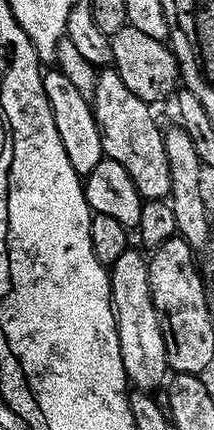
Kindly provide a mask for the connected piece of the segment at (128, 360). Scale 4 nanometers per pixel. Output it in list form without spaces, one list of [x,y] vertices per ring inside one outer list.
[[[128,246],[125,254],[121,254],[121,258],[110,265],[111,302],[115,310],[117,338],[121,342],[121,358],[128,381],[140,392],[154,393],[168,383],[169,369],[165,334],[161,334],[161,322],[157,306],[153,306],[153,294],[149,286],[148,257],[142,254],[144,255],[138,247]]]

